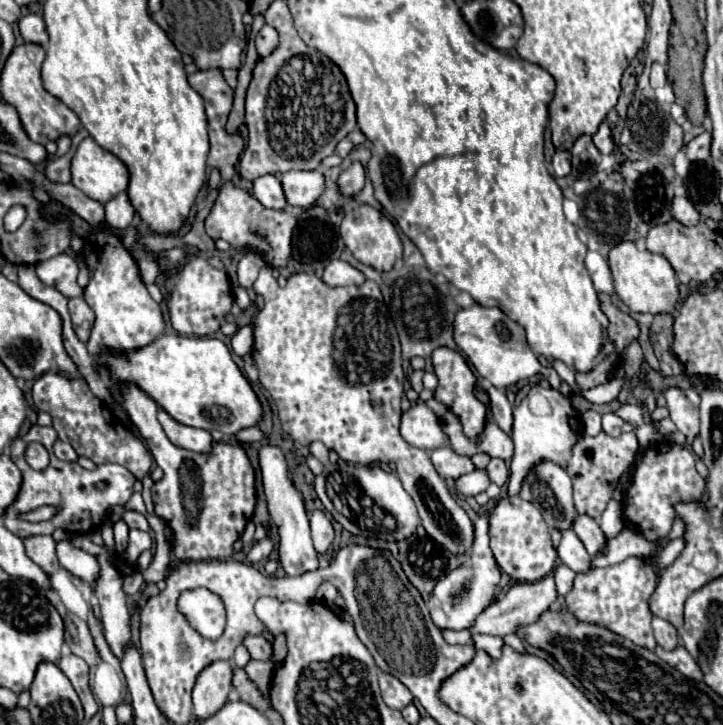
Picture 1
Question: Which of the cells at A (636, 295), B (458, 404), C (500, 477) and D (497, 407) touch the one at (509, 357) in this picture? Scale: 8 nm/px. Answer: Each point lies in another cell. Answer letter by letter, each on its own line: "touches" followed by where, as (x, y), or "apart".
A: apart
B: touches (464, 357)
C: apart
D: touches (496, 386)

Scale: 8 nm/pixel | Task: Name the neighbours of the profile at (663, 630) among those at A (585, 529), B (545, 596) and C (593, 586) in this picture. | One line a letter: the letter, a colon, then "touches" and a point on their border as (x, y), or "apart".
A: apart
B: apart
C: touches (652, 631)

